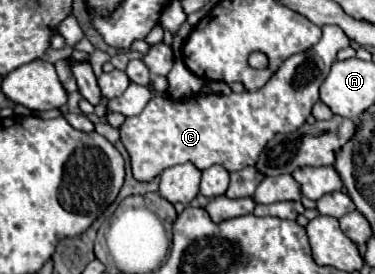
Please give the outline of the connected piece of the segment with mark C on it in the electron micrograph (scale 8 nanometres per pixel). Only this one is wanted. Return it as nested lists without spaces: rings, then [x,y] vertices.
[[[325,25],[319,45],[311,47],[309,51],[291,55],[281,65],[281,69],[257,91],[243,91],[231,95],[193,95],[185,101],[173,101],[169,95],[159,93],[153,95],[153,99],[139,115],[127,117],[121,125],[121,141],[131,155],[135,179],[151,181],[163,169],[187,161],[191,161],[201,171],[211,165],[223,165],[227,171],[239,171],[243,167],[255,165],[255,159],[259,159],[259,151],[263,151],[271,137],[275,137],[277,133],[291,133],[299,129],[311,115],[313,105],[319,101],[319,83],[323,83],[327,71],[331,69],[331,63],[337,57],[337,51],[343,47],[349,47],[349,37],[343,33],[343,29],[337,25]]]

